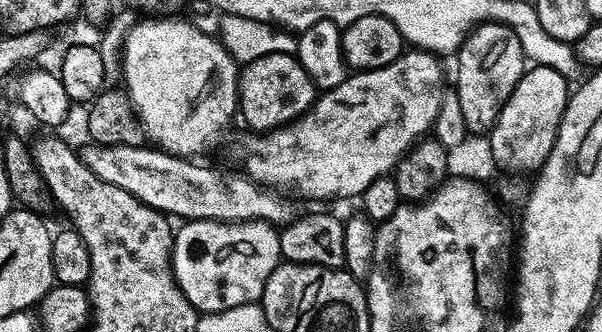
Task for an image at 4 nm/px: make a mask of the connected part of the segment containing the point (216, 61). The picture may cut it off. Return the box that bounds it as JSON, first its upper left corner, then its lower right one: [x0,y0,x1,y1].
[122,18,239,159]

